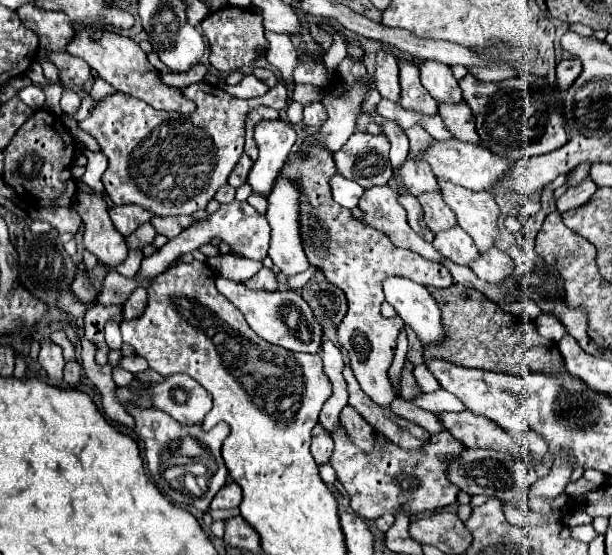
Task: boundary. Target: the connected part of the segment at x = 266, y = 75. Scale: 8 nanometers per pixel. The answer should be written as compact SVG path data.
M255 67L253 69L253 75L257 77L257 79L261 79L265 85L269 85L269 87L273 87L275 83L277 83L277 77L275 77L275 73L271 71L271 69L261 69L261 67Z

